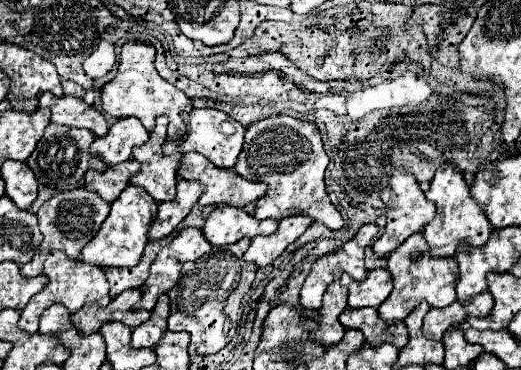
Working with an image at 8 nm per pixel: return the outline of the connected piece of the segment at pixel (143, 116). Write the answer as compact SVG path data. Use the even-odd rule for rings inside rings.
M128 40L122 46L116 76L100 88L102 108L106 114L110 114L114 118L126 118L126 116L138 118L148 132L152 132L156 116L168 116L168 120L170 120L168 138L180 140L186 134L186 120L184 118L190 110L190 98L182 90L178 90L176 86L166 82L156 72L154 56L156 56L154 46L144 44L144 42L136 42L136 40Z

